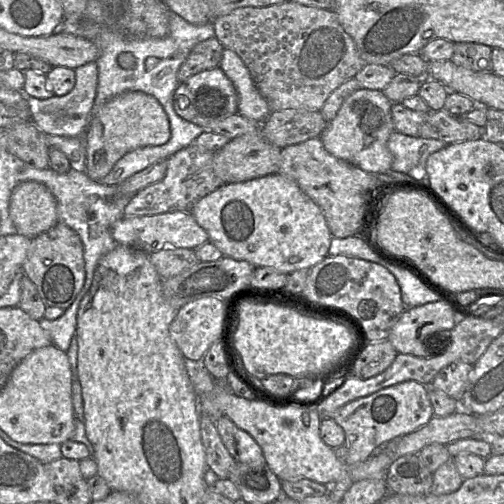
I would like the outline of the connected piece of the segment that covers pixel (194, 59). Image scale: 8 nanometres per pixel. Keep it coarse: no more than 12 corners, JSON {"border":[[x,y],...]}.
{"border":[[215,36],[195,45],[178,82],[217,67],[223,45]]}

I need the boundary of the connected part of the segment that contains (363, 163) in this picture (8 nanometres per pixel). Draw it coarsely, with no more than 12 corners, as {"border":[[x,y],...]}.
{"border":[[380,90],[349,95],[319,136],[334,157],[390,171],[392,104]]}

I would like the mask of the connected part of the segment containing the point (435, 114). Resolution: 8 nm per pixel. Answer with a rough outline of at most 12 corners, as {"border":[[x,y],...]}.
{"border":[[428,111],[421,138],[447,144],[483,138],[483,127]]}

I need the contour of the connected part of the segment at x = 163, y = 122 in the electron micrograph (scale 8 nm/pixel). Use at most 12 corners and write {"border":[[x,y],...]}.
{"border":[[141,91],[103,104],[85,131],[86,174],[101,182],[128,152],[163,145],[167,114]]}

